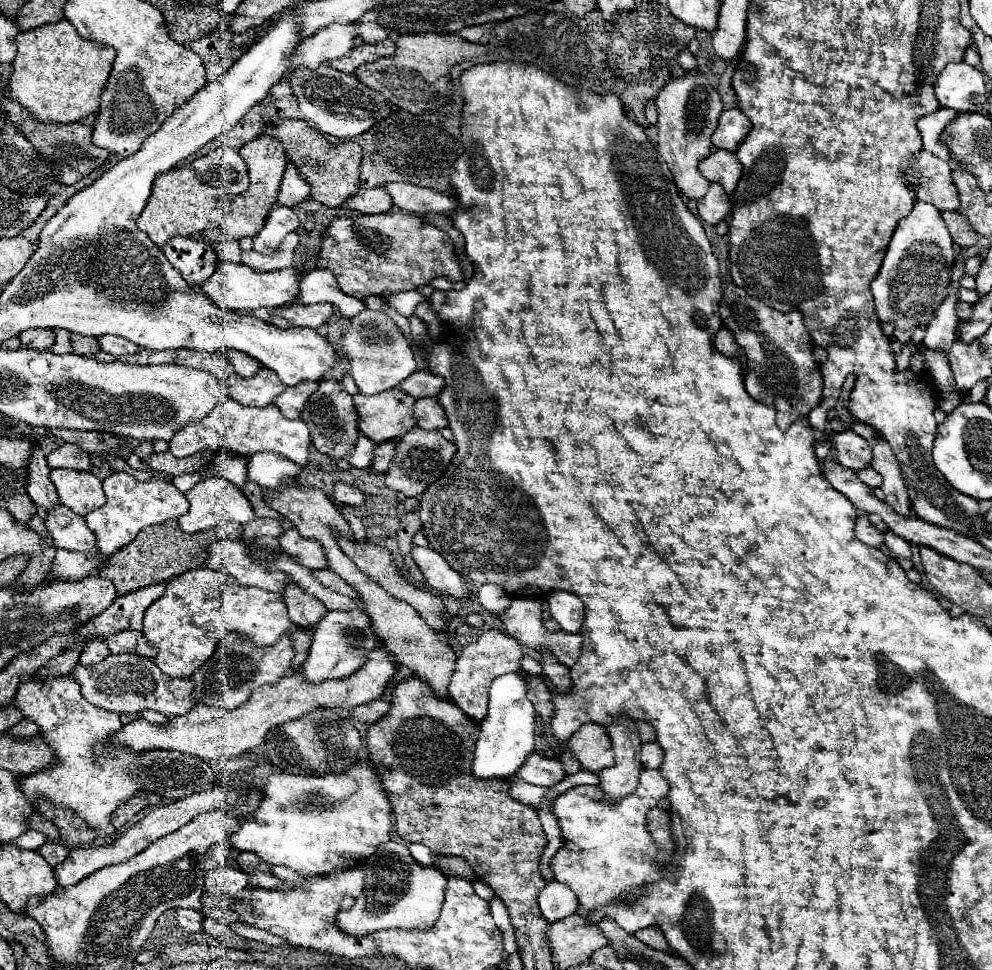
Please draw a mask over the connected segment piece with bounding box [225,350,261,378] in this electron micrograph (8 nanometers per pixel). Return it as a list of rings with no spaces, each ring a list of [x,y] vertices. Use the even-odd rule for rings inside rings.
[[[231,350],[231,352],[225,352],[225,356],[227,356],[229,362],[233,364],[235,372],[237,372],[239,376],[243,376],[243,378],[255,376],[257,370],[261,368],[259,360],[251,360],[251,356],[247,356],[247,354],[243,354],[243,352],[235,352],[235,350]]]

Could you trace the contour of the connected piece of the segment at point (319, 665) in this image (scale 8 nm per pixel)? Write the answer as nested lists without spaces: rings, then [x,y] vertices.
[[[361,608],[327,612],[325,618],[315,628],[311,650],[309,650],[309,658],[301,666],[301,674],[309,682],[321,682],[321,680],[329,680],[329,678],[347,678],[359,666],[365,664],[367,654],[377,644],[379,644],[379,640],[373,634],[371,618]]]

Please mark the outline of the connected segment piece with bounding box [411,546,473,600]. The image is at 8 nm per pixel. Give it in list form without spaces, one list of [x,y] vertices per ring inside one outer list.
[[[413,546],[411,554],[413,554],[413,560],[417,562],[417,566],[421,568],[427,584],[433,590],[437,590],[443,596],[453,596],[459,600],[471,598],[473,592],[469,588],[469,584],[465,582],[465,578],[459,572],[455,572],[439,552],[435,552],[431,548]]]

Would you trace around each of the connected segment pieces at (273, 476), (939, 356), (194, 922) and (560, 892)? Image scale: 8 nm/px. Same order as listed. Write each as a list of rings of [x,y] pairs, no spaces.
[[[257,452],[247,462],[247,478],[267,490],[279,488],[285,476],[297,476],[301,472],[301,466],[287,460],[279,452]]]
[[[929,348],[929,350],[925,350],[925,360],[927,360],[927,368],[929,368],[929,374],[931,374],[935,386],[941,392],[953,392],[955,380],[953,380],[953,372],[949,368],[947,356],[943,352]]]
[[[175,908],[175,924],[181,928],[175,928],[177,932],[199,933],[203,931],[203,914],[199,914],[197,910],[189,910],[189,908]]]
[[[557,880],[547,882],[539,894],[539,908],[541,908],[543,918],[549,924],[575,914],[577,906],[579,906],[579,900],[575,892],[567,884],[561,884]]]

